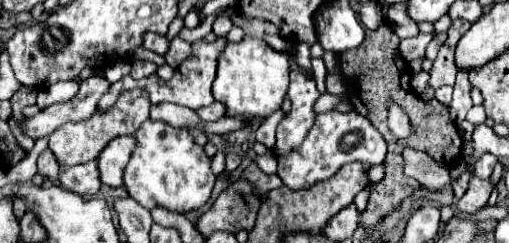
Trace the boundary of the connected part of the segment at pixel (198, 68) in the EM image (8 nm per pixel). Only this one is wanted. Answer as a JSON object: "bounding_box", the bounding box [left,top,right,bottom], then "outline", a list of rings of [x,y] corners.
{"bounding_box":[99,37,227,113],"outline":[[[217,37],[215,41],[197,41],[197,43],[193,43],[193,51],[191,51],[191,55],[177,67],[177,71],[179,71],[179,75],[173,75],[169,81],[161,81],[157,75],[149,75],[149,77],[145,77],[145,79],[139,79],[139,81],[135,81],[135,79],[131,79],[129,75],[125,75],[123,79],[119,79],[117,83],[113,83],[111,85],[111,89],[109,89],[109,93],[99,101],[99,111],[101,113],[105,113],[105,111],[109,111],[115,103],[117,103],[117,99],[119,99],[119,95],[123,93],[123,91],[131,91],[131,89],[145,89],[147,93],[149,93],[149,97],[151,97],[151,103],[161,103],[161,101],[169,101],[169,103],[177,103],[177,105],[183,105],[183,107],[189,107],[189,109],[199,109],[199,107],[205,107],[205,105],[209,105],[209,103],[213,103],[215,99],[213,99],[213,93],[211,93],[211,85],[213,85],[213,81],[215,81],[215,73],[217,73],[217,59],[219,59],[219,55],[221,55],[221,51],[227,47],[227,37]]]}

